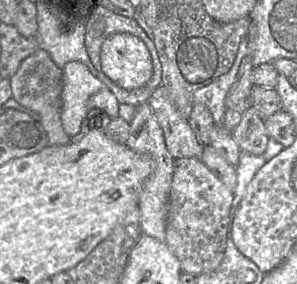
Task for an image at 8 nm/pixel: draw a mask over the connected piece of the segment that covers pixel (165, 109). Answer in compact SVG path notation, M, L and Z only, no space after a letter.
M163 86L152 93L148 104L163 131L166 147L172 157L196 158L202 156L203 145L191 129L188 119L175 107Z

